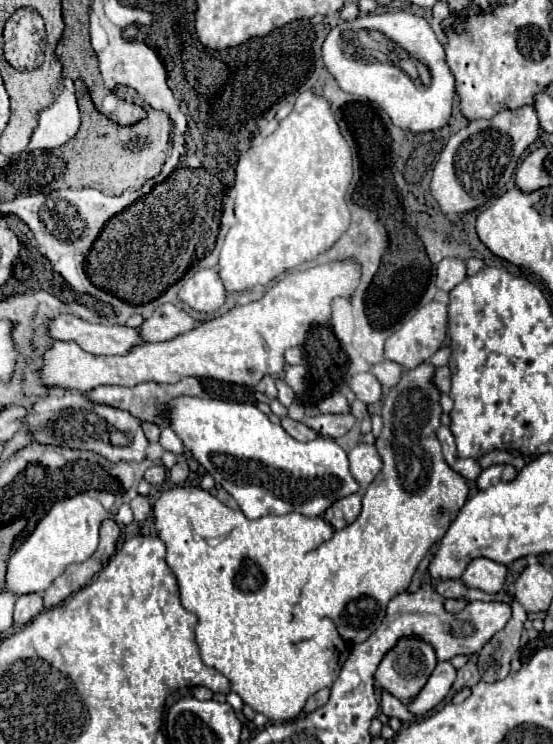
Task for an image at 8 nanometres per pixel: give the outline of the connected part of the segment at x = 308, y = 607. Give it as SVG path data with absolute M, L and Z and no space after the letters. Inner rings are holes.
M424 362L424 364L420 364L414 370L406 370L402 374L398 386L388 392L388 396L384 400L384 408L382 408L384 428L382 428L382 434L376 440L378 452L380 452L380 456L384 460L384 468L374 478L374 482L366 488L366 492L362 496L362 512L356 518L356 522L350 524L350 526L346 526L346 528L342 528L342 530L336 530L334 532L332 526L326 524L324 518L320 518L320 516L306 518L300 512L288 512L284 516L272 516L270 514L270 516L262 516L258 520L248 520L240 510L232 510L228 506L224 508L224 504L218 498L214 498L210 492L200 490L200 488L194 488L194 486L174 486L174 488L162 492L162 496L154 502L154 508L152 508L154 510L154 528L158 532L158 538L166 544L166 550L168 550L166 562L168 562L168 566L174 570L174 574L178 578L182 606L198 618L198 624L196 624L196 642L198 642L198 648L200 648L202 662L206 666L210 666L210 668L216 668L220 674L224 674L230 680L232 690L244 700L244 704L248 704L250 708L254 708L254 712L260 712L260 714L264 714L266 718L270 718L274 722L294 720L304 710L304 704L306 704L306 700L312 694L316 694L320 688L328 688L328 686L334 684L334 680L338 678L338 674L342 670L342 664L346 662L346 658L350 654L348 644L352 644L352 642L354 644L360 644L362 640L366 640L378 628L378 624L382 622L382 618L386 614L388 602L398 592L406 592L406 588L410 586L412 574L416 572L416 568L422 562L422 558L426 556L426 552L430 550L430 546L434 546L444 536L444 532L448 530L450 522L454 520L454 516L460 512L460 508L466 502L466 496L468 496L466 480L444 462L442 450L440 450L440 442L436 440L436 428L440 426L440 414L442 414L442 410L440 410L440 402L438 402L440 400L440 392L432 384L432 374L434 374L434 366L430 366L428 362ZM304 552L310 552L310 554L306 554L306 566L308 569L308 578L306 578L306 581L302 581L302 574L300 572L301 558L304 556ZM316 616L318 618L324 618L324 620L315 622Z

